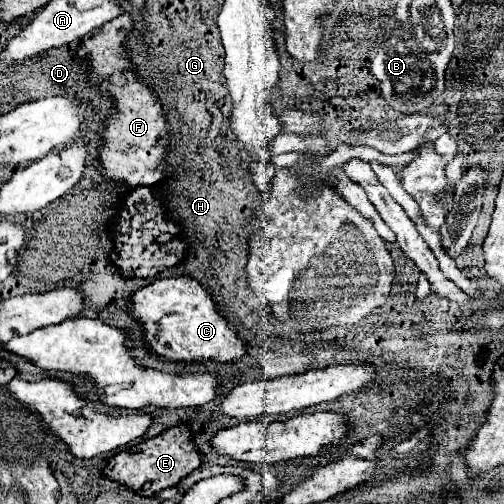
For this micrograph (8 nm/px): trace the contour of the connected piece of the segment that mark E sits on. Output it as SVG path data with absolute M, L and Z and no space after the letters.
M180 424L174 428L168 428L166 432L158 434L156 438L144 440L140 444L134 444L130 448L124 448L116 456L108 460L108 466L104 474L112 480L118 480L120 484L128 486L130 490L142 494L142 496L152 496L164 488L178 486L180 480L192 470L202 466L202 452L198 450L194 442L194 434L188 424Z

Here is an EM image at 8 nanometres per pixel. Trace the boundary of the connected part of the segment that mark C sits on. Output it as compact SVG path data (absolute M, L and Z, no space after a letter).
M186 274L174 278L160 278L132 294L130 312L142 322L144 338L150 352L166 360L230 362L234 358L242 358L248 352L248 342L242 340L236 328L218 312L208 288L204 288L198 280Z

